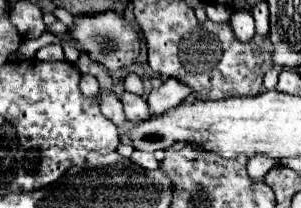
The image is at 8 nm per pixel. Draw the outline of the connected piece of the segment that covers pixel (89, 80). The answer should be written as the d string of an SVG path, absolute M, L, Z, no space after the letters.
M83 76L81 78L81 92L85 96L95 96L99 92L99 82L95 76Z

